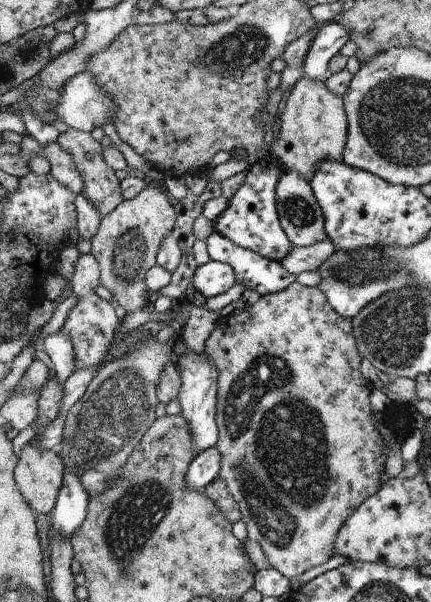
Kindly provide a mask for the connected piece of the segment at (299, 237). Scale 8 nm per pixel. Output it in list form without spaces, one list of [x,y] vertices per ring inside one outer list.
[[[286,170],[286,174],[281,176],[281,180],[277,184],[277,198],[281,226],[288,234],[293,247],[313,246],[328,238],[324,212],[321,206],[318,205],[317,198],[314,197],[312,186],[300,173],[295,172],[295,170]]]

